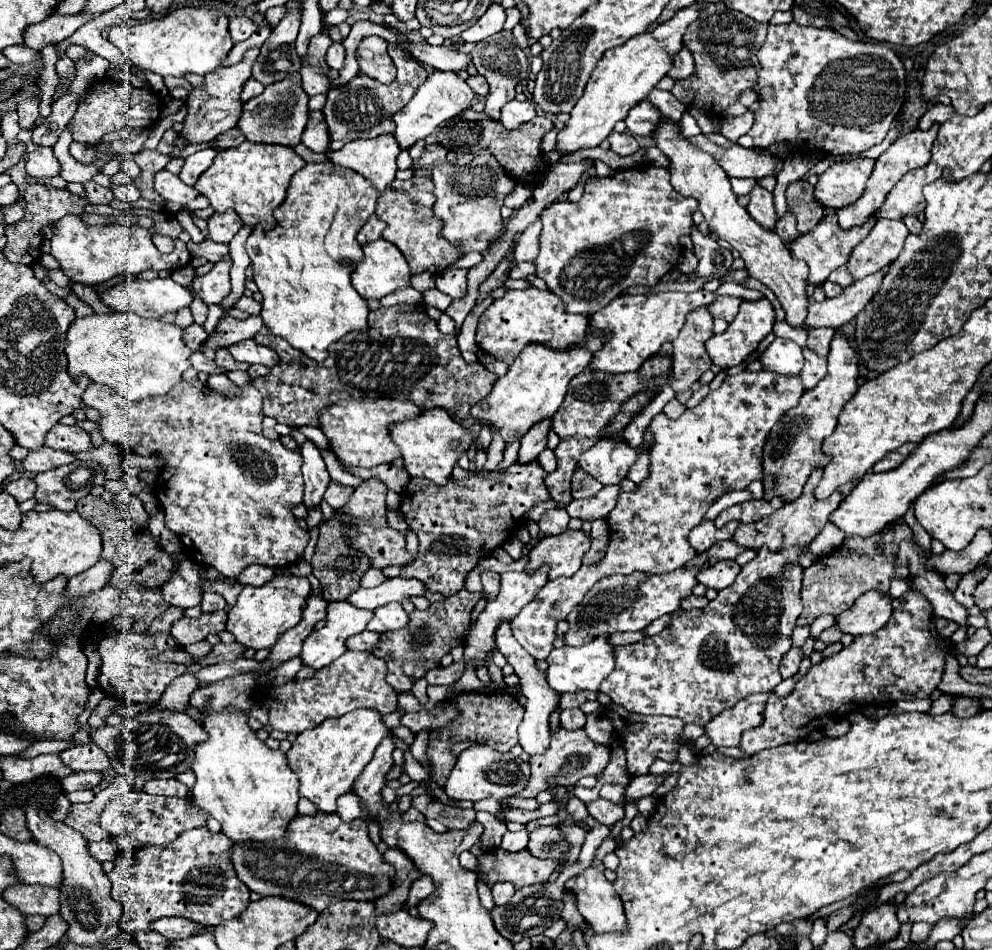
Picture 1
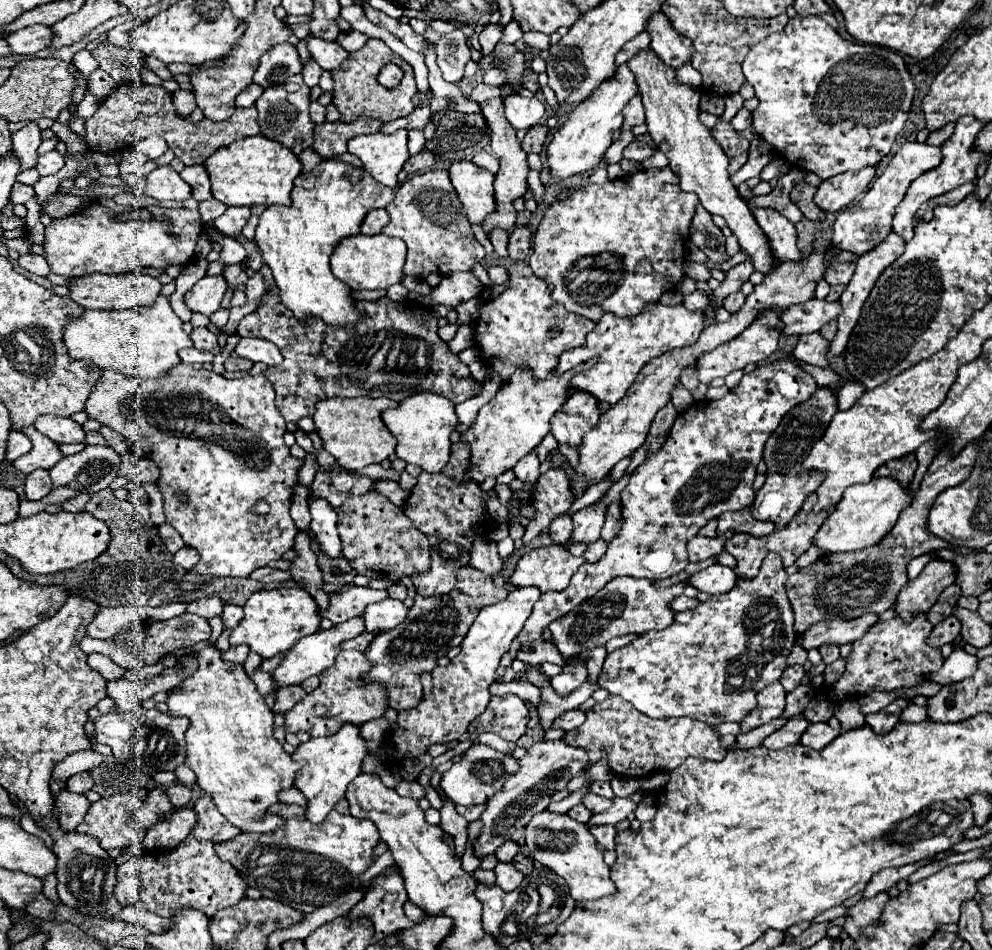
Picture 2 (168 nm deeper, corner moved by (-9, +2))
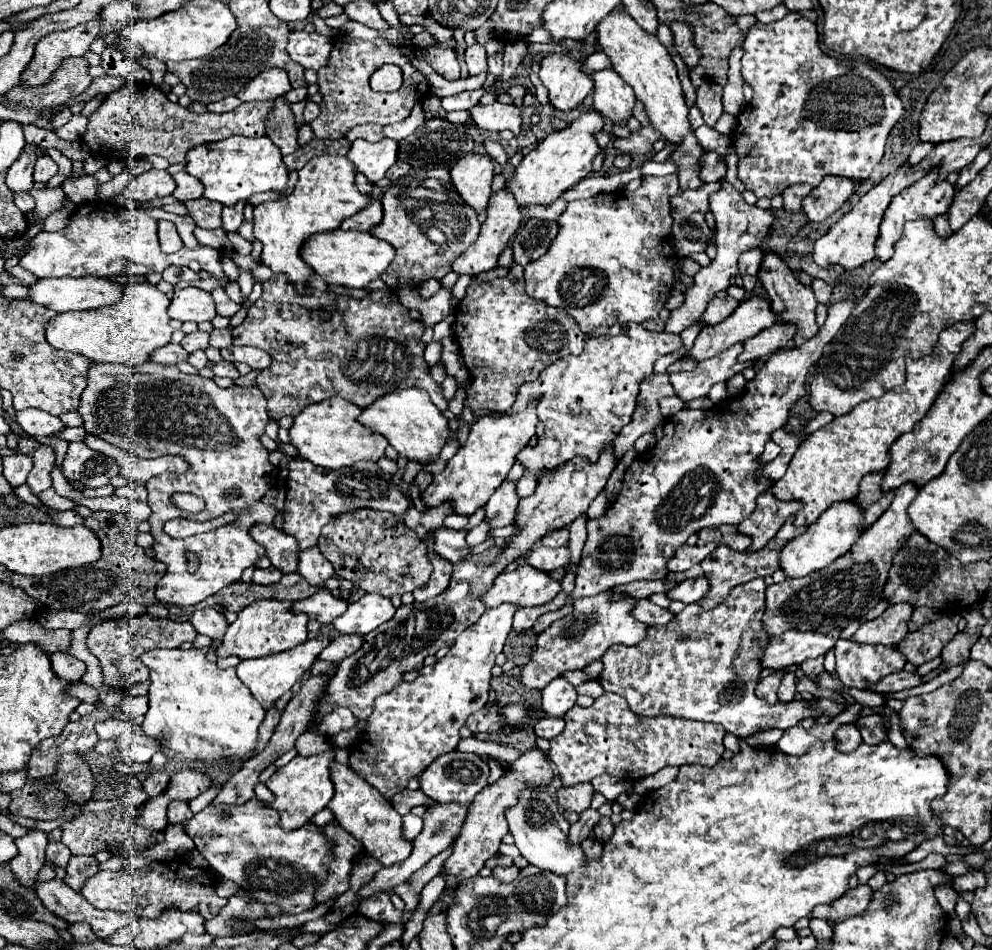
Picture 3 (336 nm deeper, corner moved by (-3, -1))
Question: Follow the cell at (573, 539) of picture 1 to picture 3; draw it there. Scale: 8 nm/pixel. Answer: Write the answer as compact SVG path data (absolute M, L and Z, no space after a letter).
M520 565L514 571L500 573L490 591L482 597L488 607L500 603L514 603L518 607L534 607L552 601L562 591L562 583L552 579L550 573L534 571L534 567Z

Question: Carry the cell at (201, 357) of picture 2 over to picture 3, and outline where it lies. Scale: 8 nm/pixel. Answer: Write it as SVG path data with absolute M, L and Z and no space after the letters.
M170 343L168 347L162 347L162 349L154 351L150 359L154 363L162 363L162 365L178 365L182 361L188 361L188 353L180 345Z

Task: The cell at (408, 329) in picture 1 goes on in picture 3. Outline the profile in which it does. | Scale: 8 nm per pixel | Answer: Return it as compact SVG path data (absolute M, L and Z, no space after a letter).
M272 275L262 285L262 297L250 307L248 317L242 325L234 327L232 337L234 345L252 345L268 351L272 355L270 367L260 371L256 385L264 391L268 399L270 419L280 419L284 415L296 417L304 407L328 397L342 397L358 407L368 407L386 393L420 387L426 389L430 399L440 411L448 409L448 401L442 395L442 385L438 385L430 375L430 365L424 361L424 341L422 341L422 323L410 317L410 311L402 307L400 301L386 297L374 301L372 297L354 299L342 293L320 293L308 291L306 295L296 293L296 289L282 275Z

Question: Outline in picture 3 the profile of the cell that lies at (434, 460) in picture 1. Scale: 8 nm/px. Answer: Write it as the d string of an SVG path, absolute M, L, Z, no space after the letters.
M402 389L388 393L384 395L384 399L378 399L378 403L374 401L372 405L368 405L358 421L372 431L384 435L388 443L398 451L398 455L416 463L436 461L440 457L440 449L450 435L448 419L434 407L430 397L422 389Z

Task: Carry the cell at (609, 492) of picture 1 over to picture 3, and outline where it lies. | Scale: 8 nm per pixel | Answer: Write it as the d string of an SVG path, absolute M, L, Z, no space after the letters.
M536 543L528 557L528 563L542 571L554 571L554 569L570 563L570 547L566 545L566 547L558 547L558 549L544 549L542 543Z

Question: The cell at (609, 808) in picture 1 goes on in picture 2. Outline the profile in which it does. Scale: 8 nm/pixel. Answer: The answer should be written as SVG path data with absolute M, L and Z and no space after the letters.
M588 792L588 794L582 798L582 802L584 802L584 806L586 806L590 812L602 812L602 810L606 810L606 808L612 806L612 800L608 800L608 798L604 798L604 796L598 796L598 794L594 794L594 792Z

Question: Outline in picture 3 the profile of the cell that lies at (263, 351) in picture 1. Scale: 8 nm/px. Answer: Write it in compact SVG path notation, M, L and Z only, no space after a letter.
M232 345L232 347L222 349L220 353L222 353L222 357L224 357L226 361L246 363L246 365L250 365L252 369L258 369L258 371L264 369L264 367L268 367L268 365L272 363L272 357L270 357L266 351L256 349L256 347L236 347L236 345Z

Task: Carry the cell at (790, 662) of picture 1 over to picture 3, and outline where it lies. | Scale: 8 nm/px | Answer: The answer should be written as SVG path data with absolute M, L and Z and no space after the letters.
M786 673L782 677L782 685L778 689L778 699L782 703L786 703L786 701L792 701L794 697L796 697L796 675L794 673Z

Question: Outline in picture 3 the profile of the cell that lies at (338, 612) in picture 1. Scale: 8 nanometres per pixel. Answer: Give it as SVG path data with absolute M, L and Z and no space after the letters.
M318 635L318 637L308 639L306 643L300 643L298 647L292 647L292 649L288 649L288 651L282 651L282 653L278 653L278 655L240 661L240 665L236 667L238 677L240 677L240 681L250 689L250 693L254 695L254 699L256 699L264 709L270 709L278 697L282 697L284 693L288 693L288 691L294 687L294 683L302 679L302 675L314 665L314 661L318 659L320 651L322 651L328 643L330 643L330 637Z

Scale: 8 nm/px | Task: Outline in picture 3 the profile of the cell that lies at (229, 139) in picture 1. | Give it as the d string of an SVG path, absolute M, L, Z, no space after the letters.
M142 83L142 87L136 85L124 85L118 91L110 93L102 105L88 117L88 129L82 137L86 147L92 151L94 157L110 161L110 159L128 159L128 157L144 157L144 155L160 155L168 163L186 163L186 155L190 149L198 145L216 143L222 139L228 139L232 135L244 135L244 137L260 137L264 135L264 117L268 115L272 103L270 101L258 101L258 103L242 103L238 109L230 113L204 113L196 115L184 109L178 103L172 103L158 87L152 83Z

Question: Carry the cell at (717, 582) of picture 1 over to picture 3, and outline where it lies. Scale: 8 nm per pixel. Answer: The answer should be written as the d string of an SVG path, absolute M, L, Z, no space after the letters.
M698 577L698 579L686 579L678 583L674 589L668 591L668 597L688 605L688 603L700 601L702 595L706 595L706 591L710 591L710 581L706 577Z

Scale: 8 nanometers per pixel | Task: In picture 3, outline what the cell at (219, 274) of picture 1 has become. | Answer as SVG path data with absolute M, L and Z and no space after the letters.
M186 287L174 293L168 307L172 319L180 321L212 321L216 317L216 305L208 291L198 287Z

